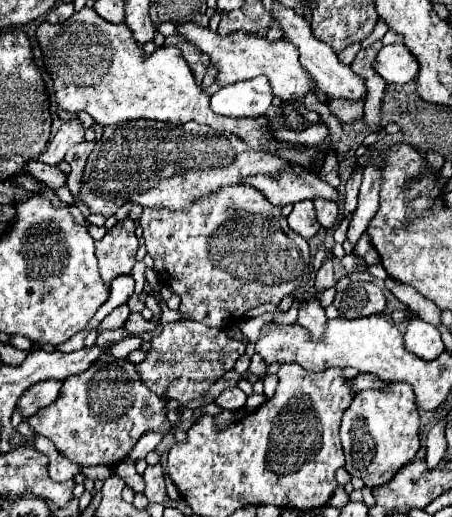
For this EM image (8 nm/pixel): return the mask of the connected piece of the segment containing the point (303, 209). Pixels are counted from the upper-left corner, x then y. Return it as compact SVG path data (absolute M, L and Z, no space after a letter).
M300 201L294 205L292 213L288 215L288 225L292 231L300 233L304 239L314 237L320 231L318 219L316 219L316 209L312 201Z

